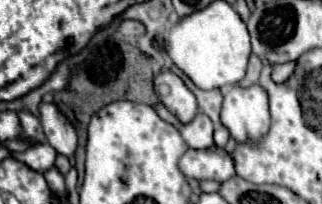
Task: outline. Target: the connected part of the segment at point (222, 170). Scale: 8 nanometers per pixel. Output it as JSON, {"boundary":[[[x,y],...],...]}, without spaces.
{"boundary":[[[218,146],[206,148],[204,152],[186,150],[178,162],[178,168],[186,178],[216,180],[220,184],[236,176],[232,156]]]}

